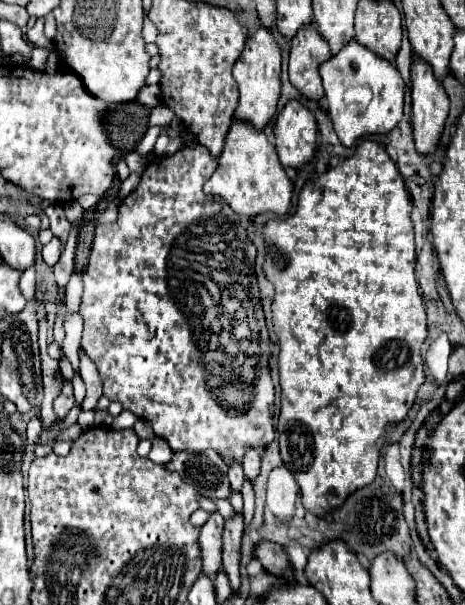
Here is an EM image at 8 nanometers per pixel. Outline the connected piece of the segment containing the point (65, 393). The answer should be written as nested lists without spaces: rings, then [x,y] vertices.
[[[63,381],[63,387],[57,395],[57,399],[53,401],[53,409],[55,409],[55,415],[57,419],[63,419],[67,415],[67,411],[73,407],[75,403],[75,395],[73,395],[73,385],[69,381]]]

